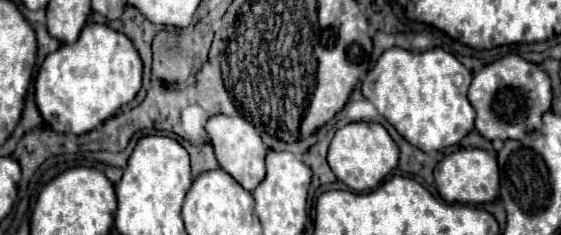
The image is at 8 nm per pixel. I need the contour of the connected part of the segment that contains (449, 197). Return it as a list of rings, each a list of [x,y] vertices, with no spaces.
[[[461,147],[437,163],[435,183],[441,199],[445,199],[447,203],[471,203],[471,205],[489,203],[499,195],[497,161],[485,149]]]

